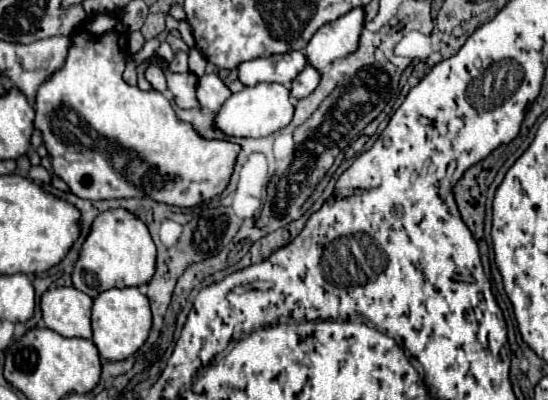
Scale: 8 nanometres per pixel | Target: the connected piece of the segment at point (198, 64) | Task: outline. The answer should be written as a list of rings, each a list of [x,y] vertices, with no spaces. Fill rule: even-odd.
[[[190,48],[190,70],[198,76],[204,76],[204,68],[206,68],[206,60],[200,54],[198,48]]]

